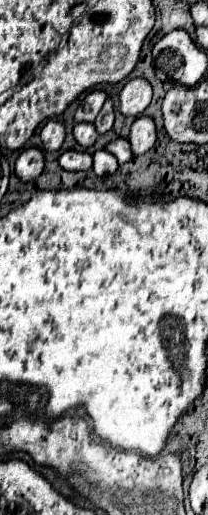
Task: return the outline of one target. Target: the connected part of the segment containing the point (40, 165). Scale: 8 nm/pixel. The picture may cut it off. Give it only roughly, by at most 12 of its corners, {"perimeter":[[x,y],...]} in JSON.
{"perimeter":[[24,149],[16,159],[16,177],[34,181],[44,169],[44,153]]}

